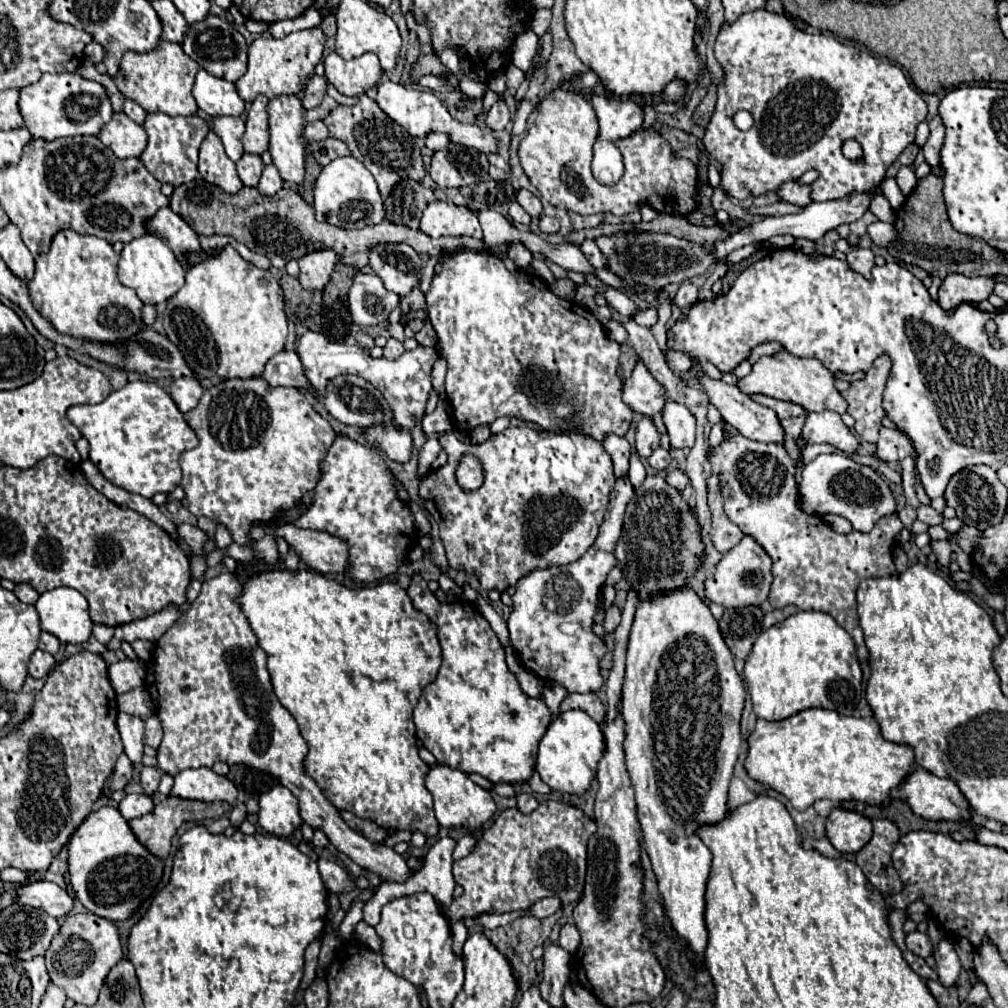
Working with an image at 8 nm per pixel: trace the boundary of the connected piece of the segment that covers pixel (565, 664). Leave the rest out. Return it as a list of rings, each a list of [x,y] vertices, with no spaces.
[[[629,475],[617,477],[611,501],[593,547],[575,563],[537,569],[529,577],[519,579],[513,595],[513,611],[507,619],[509,639],[521,665],[545,681],[557,681],[569,693],[589,693],[603,685],[599,673],[599,659],[605,655],[605,643],[591,633],[593,617],[597,613],[597,595],[605,583],[607,573],[615,567],[615,543],[621,533],[623,513],[633,497]]]

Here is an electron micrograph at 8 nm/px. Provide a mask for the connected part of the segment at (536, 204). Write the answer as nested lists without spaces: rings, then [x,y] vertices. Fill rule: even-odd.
[[[517,189],[517,203],[531,215],[531,217],[539,217],[541,215],[541,211],[543,211],[543,207],[541,207],[541,199],[539,197],[535,197],[531,191],[527,191],[527,189]]]

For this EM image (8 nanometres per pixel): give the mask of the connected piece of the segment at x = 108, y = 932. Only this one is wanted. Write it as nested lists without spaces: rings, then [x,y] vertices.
[[[79,913],[69,915],[65,923],[61,925],[59,935],[53,939],[51,947],[45,953],[47,971],[51,981],[61,987],[67,997],[71,997],[75,1003],[83,1005],[95,1005],[99,991],[105,983],[105,977],[125,957],[121,933],[115,923],[111,923],[105,917],[97,917],[93,913]]]

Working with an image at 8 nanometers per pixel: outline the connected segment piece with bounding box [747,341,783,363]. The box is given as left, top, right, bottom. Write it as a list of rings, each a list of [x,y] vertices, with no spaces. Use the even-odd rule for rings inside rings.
[[[769,341],[769,343],[761,343],[761,345],[757,345],[753,351],[751,351],[751,355],[749,355],[749,363],[755,363],[759,357],[763,357],[763,355],[773,355],[773,353],[777,353],[777,351],[781,351],[783,347],[781,347],[781,343],[777,343],[777,341]]]

